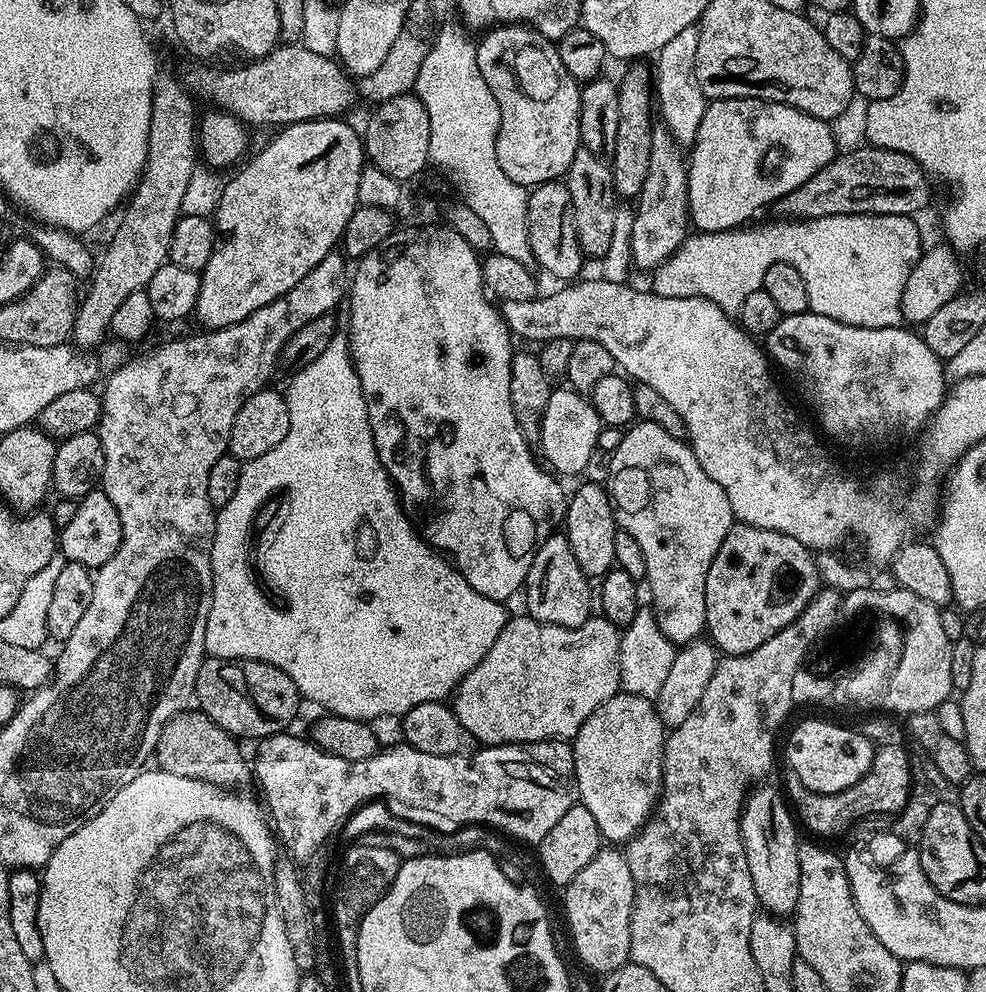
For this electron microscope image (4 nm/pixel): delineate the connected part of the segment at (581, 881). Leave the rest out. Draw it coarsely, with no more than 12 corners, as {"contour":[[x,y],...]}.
{"contour":[[604,846],[563,885],[576,956],[630,960],[634,874]]}

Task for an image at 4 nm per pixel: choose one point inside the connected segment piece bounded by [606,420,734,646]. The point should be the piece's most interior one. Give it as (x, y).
(660, 495)

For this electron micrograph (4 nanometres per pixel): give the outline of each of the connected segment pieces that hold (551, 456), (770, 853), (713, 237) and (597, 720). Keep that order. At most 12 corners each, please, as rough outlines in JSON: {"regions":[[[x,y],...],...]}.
{"regions":[[[571,386],[553,387],[538,445],[576,476],[597,451],[601,418]],[[756,786],[740,833],[757,905],[796,911],[798,824],[781,789]],[[764,227],[696,232],[651,273],[660,296],[735,314],[764,287]],[[619,691],[571,741],[579,803],[605,841],[660,798],[666,729]]]}

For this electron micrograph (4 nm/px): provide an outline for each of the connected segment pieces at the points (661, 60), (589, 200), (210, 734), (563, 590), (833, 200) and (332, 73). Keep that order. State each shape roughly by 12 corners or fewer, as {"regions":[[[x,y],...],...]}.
{"regions":[[[700,29],[681,30],[654,57],[663,127],[695,142],[706,99],[695,78]],[[609,161],[570,162],[574,230],[585,257],[610,247],[618,197]],[[185,710],[158,738],[161,772],[236,790],[254,776],[237,737]],[[563,534],[533,551],[522,597],[527,615],[577,628],[594,588]],[[889,148],[841,151],[777,217],[915,217],[927,172]],[[281,43],[195,91],[245,125],[340,118],[358,101],[333,57]]]}

